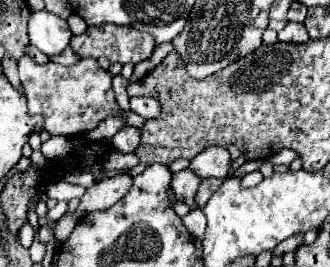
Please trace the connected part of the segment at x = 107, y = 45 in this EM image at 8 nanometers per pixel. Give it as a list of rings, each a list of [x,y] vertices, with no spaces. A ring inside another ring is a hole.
[[[101,24],[89,26],[83,34],[71,38],[71,48],[81,58],[101,58],[105,56],[109,62],[141,62],[151,56],[155,42],[151,36],[119,26],[119,24]]]

